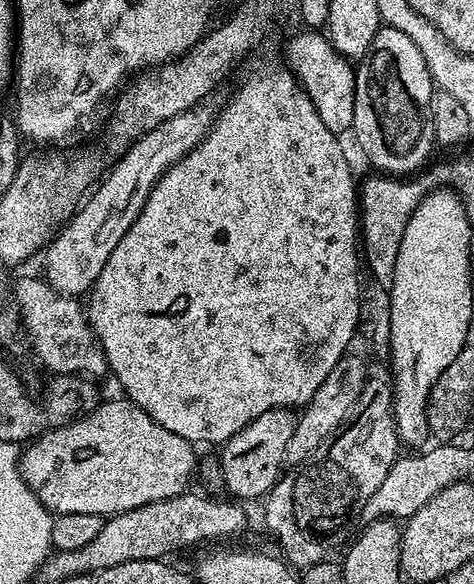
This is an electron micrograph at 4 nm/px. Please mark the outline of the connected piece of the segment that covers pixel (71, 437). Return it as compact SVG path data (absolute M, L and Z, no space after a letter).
M103 400L81 417L57 429L47 429L21 450L22 478L52 515L79 513L106 519L116 513L156 503L160 499L172 499L191 488L190 480L198 465L192 442L180 435L172 435L168 427L160 427L160 423L156 423L156 419L152 419L152 415L148 415L148 411L144 411L136 402L121 400Z

